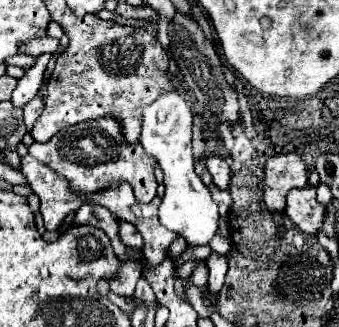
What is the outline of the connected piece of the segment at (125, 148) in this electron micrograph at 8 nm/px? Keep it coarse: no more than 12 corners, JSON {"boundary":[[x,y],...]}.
{"boundary":[[116,116],[78,122],[28,154],[78,196],[128,182],[140,202],[156,158]]}

